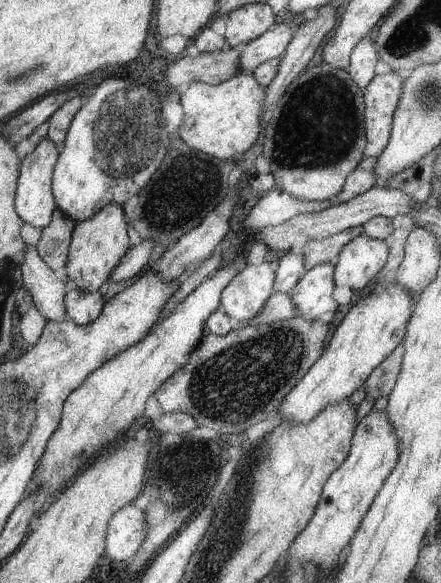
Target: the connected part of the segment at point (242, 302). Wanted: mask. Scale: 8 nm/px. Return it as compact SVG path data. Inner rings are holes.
M264 261L262 264L247 264L241 268L231 283L223 289L220 296L221 311L215 311L207 320L207 333L225 336L237 328L236 321L251 321L261 314L273 292L273 280L275 278L277 262Z

